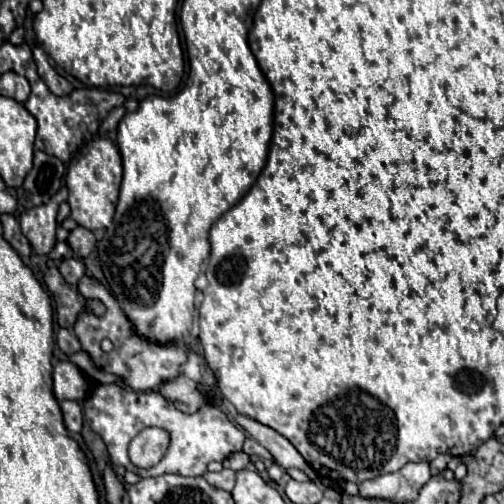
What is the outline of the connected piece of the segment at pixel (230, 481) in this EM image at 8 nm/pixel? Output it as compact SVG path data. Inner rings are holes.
M221 470L221 472L205 472L203 478L215 486L215 488L223 488L223 490L231 490L235 486L235 472L233 470Z

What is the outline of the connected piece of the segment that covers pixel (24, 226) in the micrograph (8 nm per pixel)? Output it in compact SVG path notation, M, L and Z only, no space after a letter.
M63 186L51 197L49 204L25 210L19 215L21 232L31 242L31 248L37 254L49 254L57 242L55 230L57 230L57 213L62 201L66 201L68 190Z

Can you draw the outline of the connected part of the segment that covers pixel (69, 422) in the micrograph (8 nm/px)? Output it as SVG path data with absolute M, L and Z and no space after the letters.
M63 400L61 402L61 410L63 410L63 420L69 432L81 432L81 424L83 424L83 412L79 402L73 400Z

